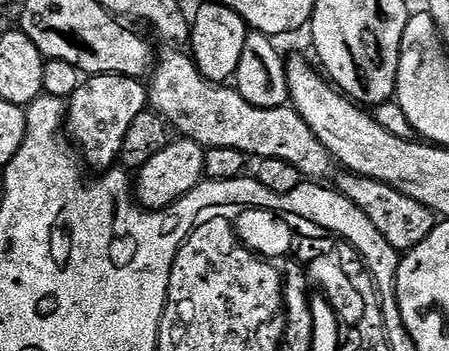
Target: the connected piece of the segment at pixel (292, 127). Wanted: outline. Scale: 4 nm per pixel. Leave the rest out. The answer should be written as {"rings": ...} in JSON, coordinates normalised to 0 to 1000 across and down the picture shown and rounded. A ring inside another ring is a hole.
{"rings":[[[383,131],[367,137],[374,140],[365,151],[354,151],[352,179],[334,208],[339,239],[327,242],[330,282],[336,305],[361,322],[408,396],[441,405],[459,427],[465,422],[519,422],[546,444],[561,439],[559,447],[572,453],[628,450],[630,459],[641,459],[648,470],[670,481],[670,499],[690,513],[717,513],[735,479],[742,479],[744,459],[733,433],[690,370],[679,339],[648,299],[606,308],[557,302],[557,291],[548,291],[548,279],[539,279],[539,268],[526,259],[523,248],[492,245],[461,228],[445,208],[437,174],[416,145],[390,148],[383,140],[390,134]]]}

